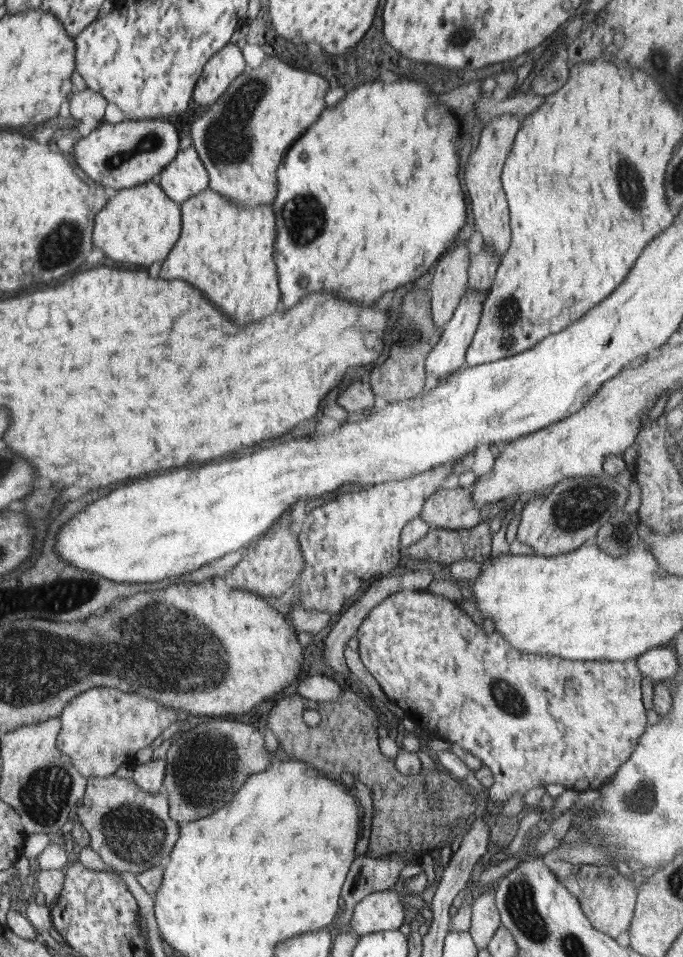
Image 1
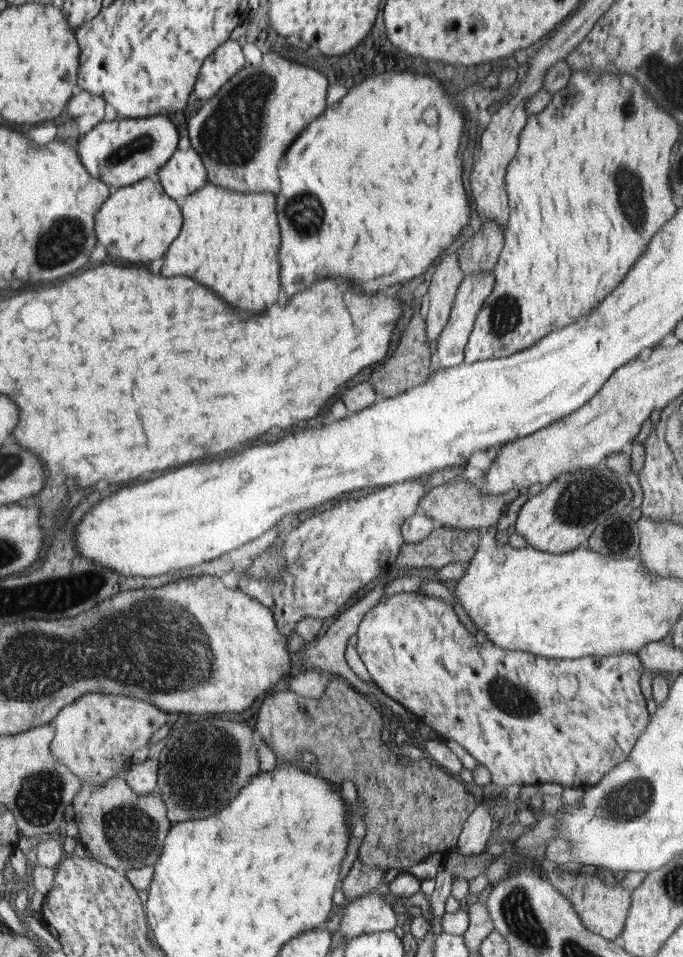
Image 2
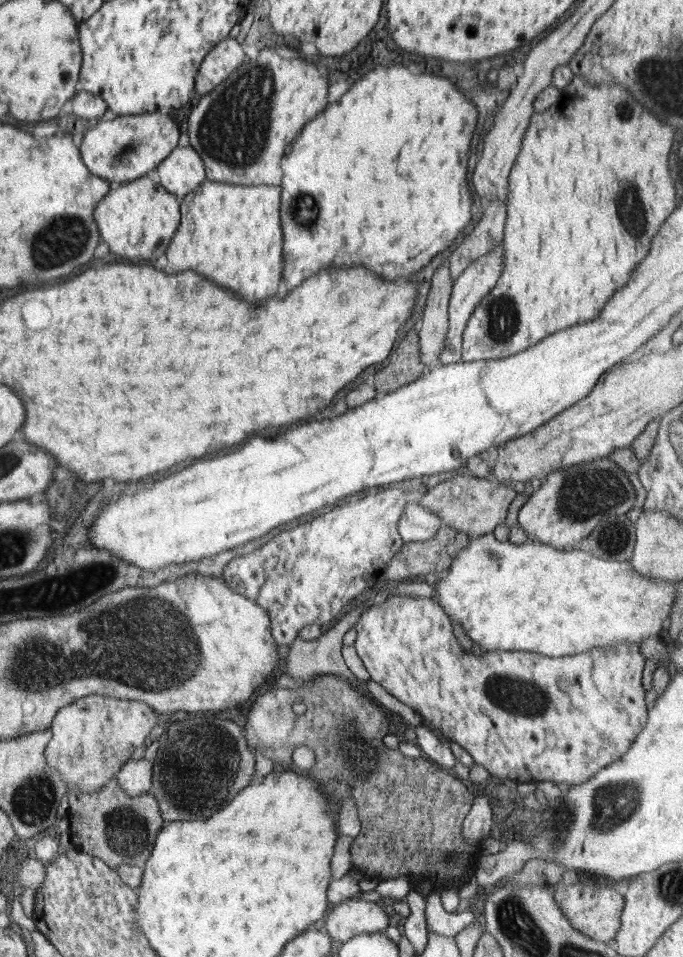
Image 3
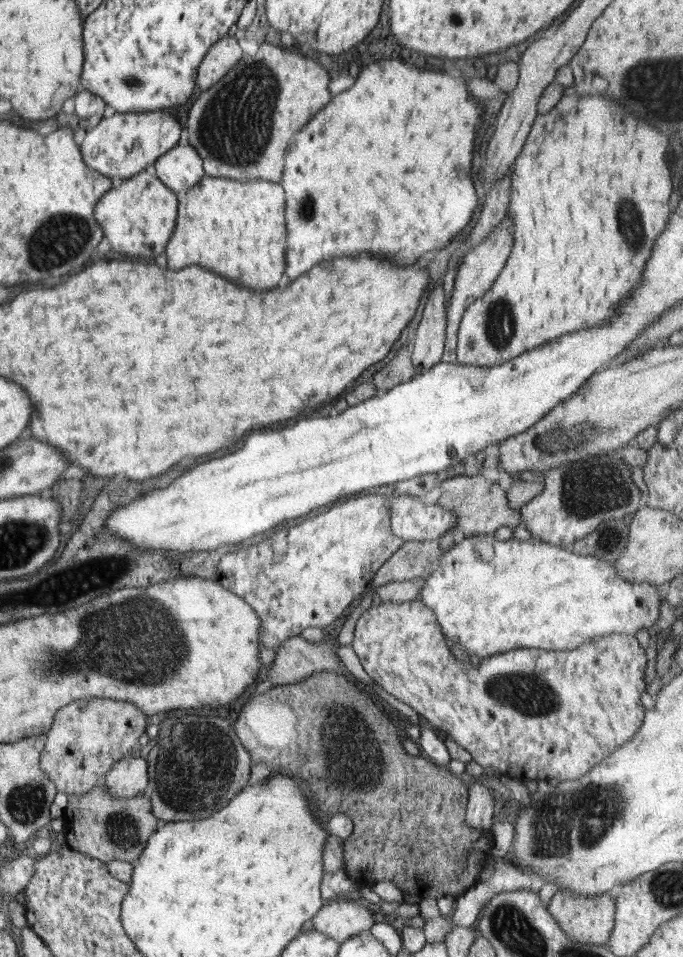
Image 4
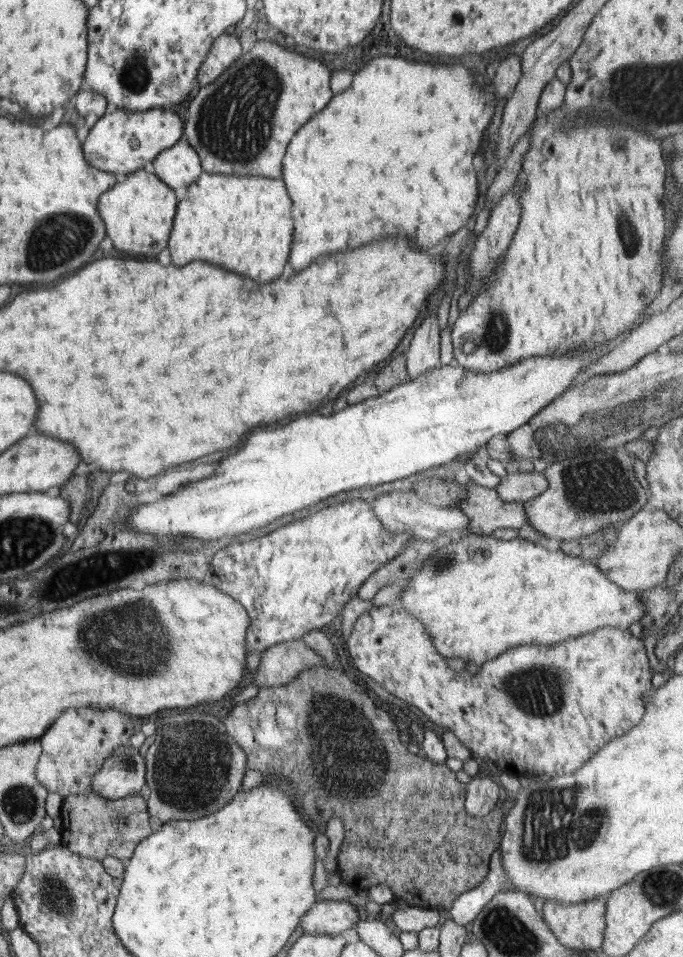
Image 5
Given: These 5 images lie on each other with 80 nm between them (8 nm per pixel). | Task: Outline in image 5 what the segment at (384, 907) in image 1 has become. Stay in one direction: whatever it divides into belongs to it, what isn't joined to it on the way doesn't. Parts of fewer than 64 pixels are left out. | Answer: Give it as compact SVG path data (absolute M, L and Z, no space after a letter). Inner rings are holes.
M324 900L315 902L301 918L304 934L342 934L360 920L360 912L348 901Z

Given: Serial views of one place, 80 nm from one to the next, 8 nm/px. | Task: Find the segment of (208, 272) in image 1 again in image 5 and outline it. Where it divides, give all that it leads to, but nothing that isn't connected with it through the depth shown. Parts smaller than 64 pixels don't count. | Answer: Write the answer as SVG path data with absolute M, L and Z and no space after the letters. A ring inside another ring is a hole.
M203 171L179 197L167 248L176 266L204 260L260 284L284 272L292 245L292 201L281 179Z

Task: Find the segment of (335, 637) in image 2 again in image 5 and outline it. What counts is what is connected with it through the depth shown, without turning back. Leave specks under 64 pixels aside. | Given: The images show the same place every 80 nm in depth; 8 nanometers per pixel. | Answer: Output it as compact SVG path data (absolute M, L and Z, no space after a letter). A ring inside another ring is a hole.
M302 639L275 644L262 653L260 665L250 685L259 689L286 685L304 669L326 665L323 656Z

